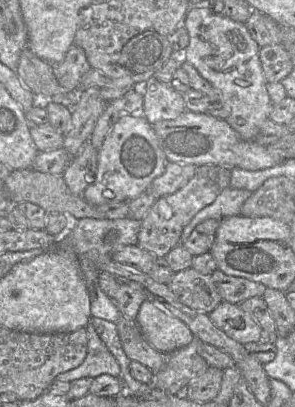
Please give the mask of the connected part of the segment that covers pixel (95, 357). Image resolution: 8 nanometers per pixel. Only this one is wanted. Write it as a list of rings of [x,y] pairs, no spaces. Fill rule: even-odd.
[[[89,323],[86,329],[88,334],[86,358],[77,368],[58,374],[54,381],[72,382],[85,377],[96,378],[103,374],[120,377],[119,363],[103,343],[94,326]]]

